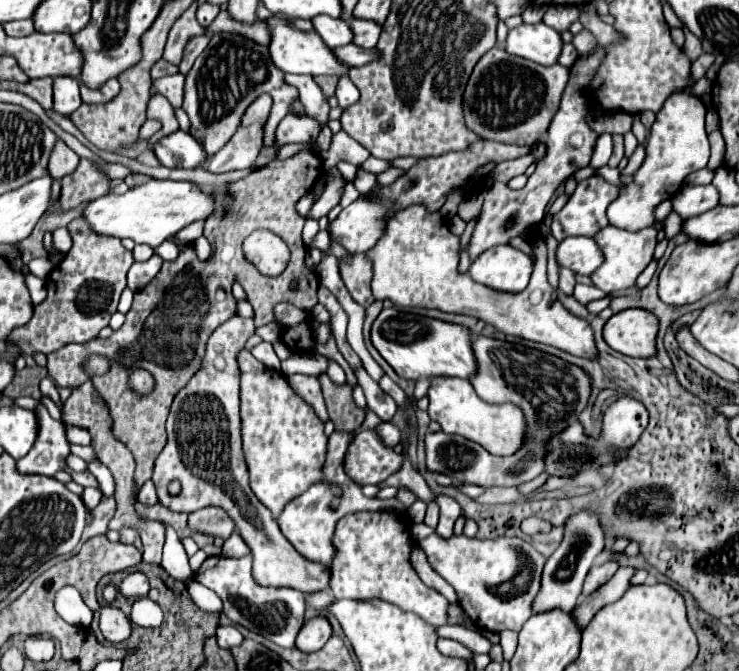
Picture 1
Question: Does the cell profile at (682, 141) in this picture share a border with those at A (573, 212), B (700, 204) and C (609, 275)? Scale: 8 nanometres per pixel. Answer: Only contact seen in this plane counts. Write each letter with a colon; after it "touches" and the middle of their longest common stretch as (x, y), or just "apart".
A: touches (609, 205)
B: touches (677, 191)
C: touches (629, 230)

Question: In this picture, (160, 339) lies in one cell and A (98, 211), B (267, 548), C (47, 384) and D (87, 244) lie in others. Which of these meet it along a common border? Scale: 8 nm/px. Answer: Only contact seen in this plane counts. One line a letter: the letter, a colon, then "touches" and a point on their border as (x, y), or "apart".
A: touches (214, 206)
B: touches (182, 388)
C: touches (53, 380)
D: touches (71, 343)

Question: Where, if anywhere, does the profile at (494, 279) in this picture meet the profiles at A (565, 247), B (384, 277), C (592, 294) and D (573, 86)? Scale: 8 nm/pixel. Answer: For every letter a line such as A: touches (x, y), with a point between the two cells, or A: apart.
A: apart
B: touches (500, 290)
C: apart
D: touches (490, 248)

